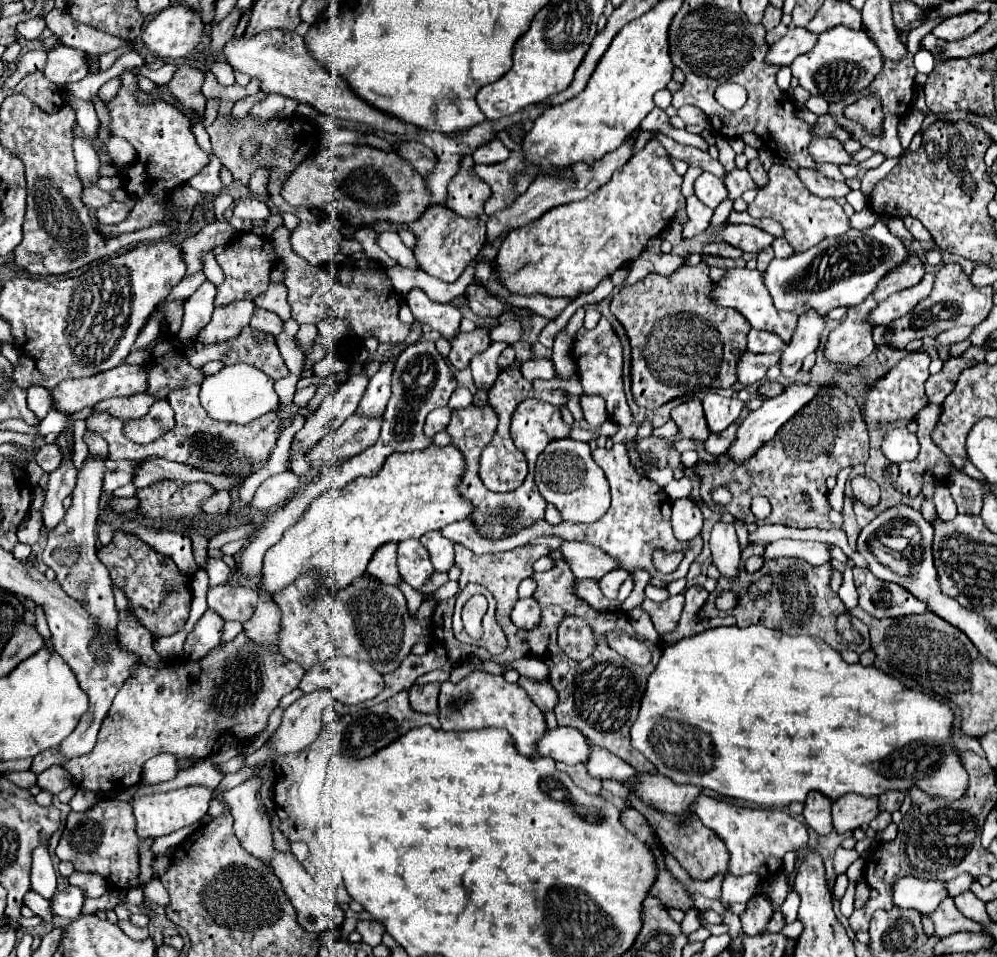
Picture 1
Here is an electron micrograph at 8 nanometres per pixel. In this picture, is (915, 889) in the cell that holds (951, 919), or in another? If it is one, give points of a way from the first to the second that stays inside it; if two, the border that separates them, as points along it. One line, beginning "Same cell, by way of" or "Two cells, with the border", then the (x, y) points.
Two cells, with the border (924, 916), (926, 914), (929, 914), (931, 911), (936, 910), (936, 908), (940, 905), (940, 902), (942, 902), (944, 898), (950, 896)

